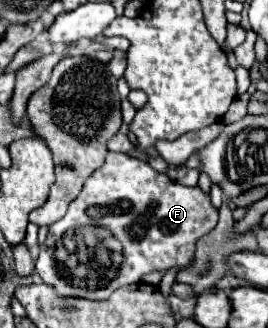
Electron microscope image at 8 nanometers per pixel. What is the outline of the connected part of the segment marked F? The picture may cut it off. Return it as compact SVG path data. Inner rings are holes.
M108 153L106 163L86 179L82 193L70 203L68 213L50 225L52 243L40 245L36 259L36 271L46 285L52 285L62 297L80 299L106 299L122 285L138 283L142 275L150 271L166 271L174 265L186 265L196 251L196 241L210 233L218 223L218 211L212 207L210 197L198 187L184 187L170 181L168 175L154 171L146 161L128 157L124 153ZM84 225L106 227L122 243L122 265L116 271L116 279L100 279L98 283L86 283L64 279L54 257L56 243L68 229Z

